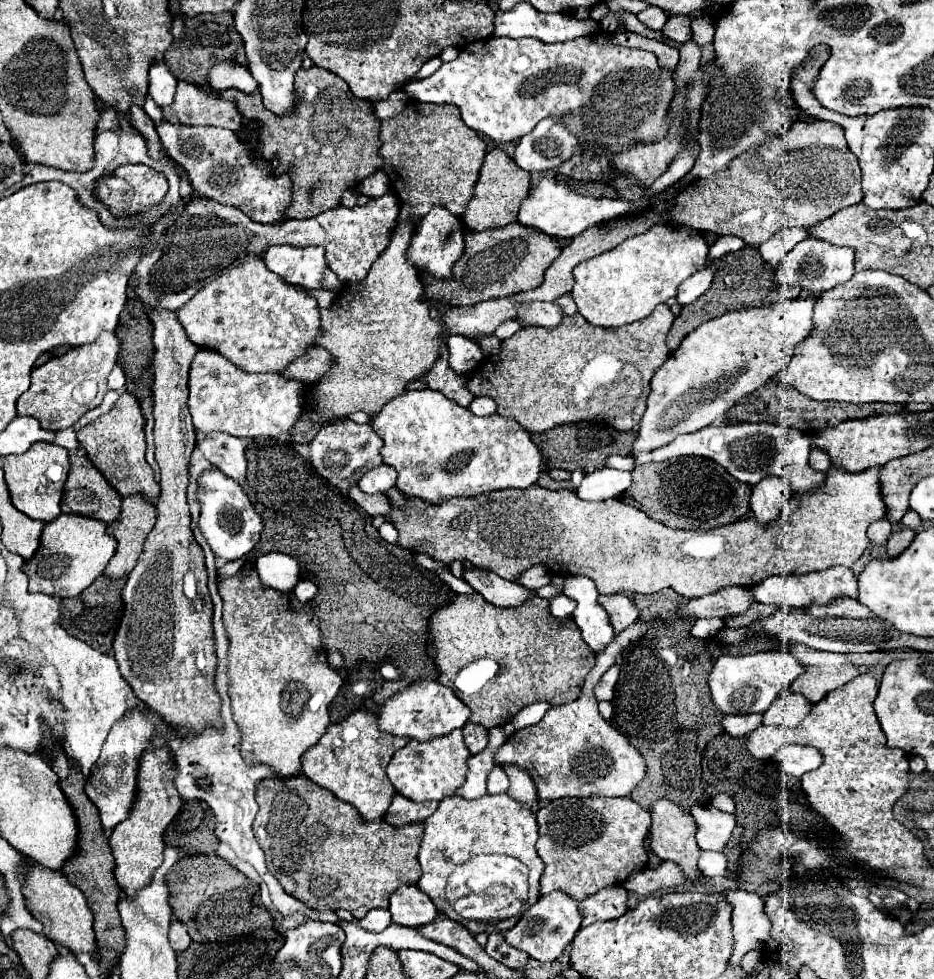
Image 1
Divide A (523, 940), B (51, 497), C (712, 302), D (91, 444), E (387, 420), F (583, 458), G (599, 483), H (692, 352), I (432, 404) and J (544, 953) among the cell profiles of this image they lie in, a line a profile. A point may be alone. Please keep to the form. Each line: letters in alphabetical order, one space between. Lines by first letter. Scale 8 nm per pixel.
A J
B
C
D
E I
F
G
H

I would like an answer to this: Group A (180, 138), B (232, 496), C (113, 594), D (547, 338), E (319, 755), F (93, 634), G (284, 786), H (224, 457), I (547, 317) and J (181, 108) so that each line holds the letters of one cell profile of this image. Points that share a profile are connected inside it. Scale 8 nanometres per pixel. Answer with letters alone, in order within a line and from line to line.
A
B
C F
D
E
G
H
I
J

